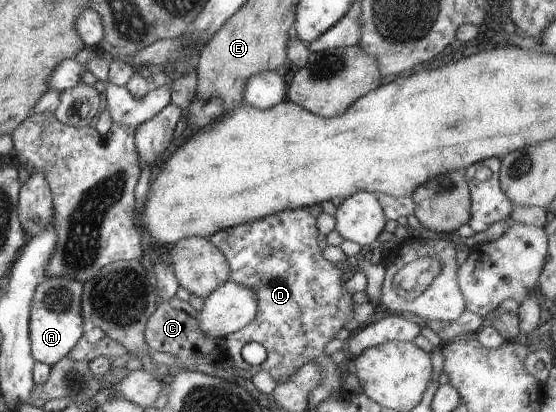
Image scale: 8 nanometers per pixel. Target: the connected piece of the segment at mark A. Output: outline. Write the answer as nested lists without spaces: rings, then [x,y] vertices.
[[[42,278],[36,285],[30,300],[28,316],[28,342],[35,360],[32,369],[32,382],[39,385],[48,378],[50,366],[72,351],[72,346],[84,334],[84,319],[80,310],[80,296],[83,284],[70,278]]]

